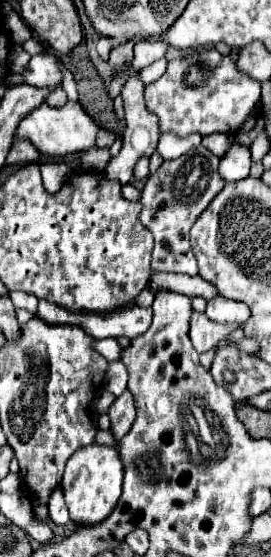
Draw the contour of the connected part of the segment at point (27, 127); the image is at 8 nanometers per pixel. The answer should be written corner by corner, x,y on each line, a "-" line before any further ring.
68,101
62,107
48,107
46,103
42,103
42,107
34,109
30,115
26,115
20,121
16,135
30,139
40,153
66,155
66,153
76,153
76,151
94,147
98,131
100,131
98,121
94,121
78,101
76,103

